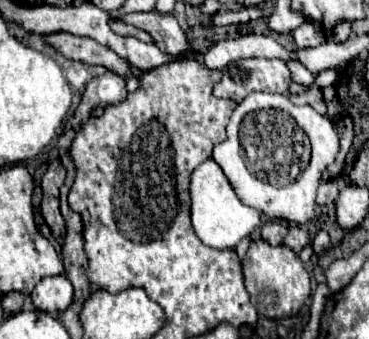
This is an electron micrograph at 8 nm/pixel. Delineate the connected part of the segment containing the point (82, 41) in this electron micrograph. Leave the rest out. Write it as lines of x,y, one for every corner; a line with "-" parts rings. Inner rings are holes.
52,33
52,35
42,35
42,39
54,47
58,53
62,53
68,59
74,61
82,61
82,63
96,63
96,65
104,65
106,69
120,73
122,77
128,79
130,75
130,65
118,57
112,49
102,47
100,43
96,43
94,39
88,37
78,37
72,33

